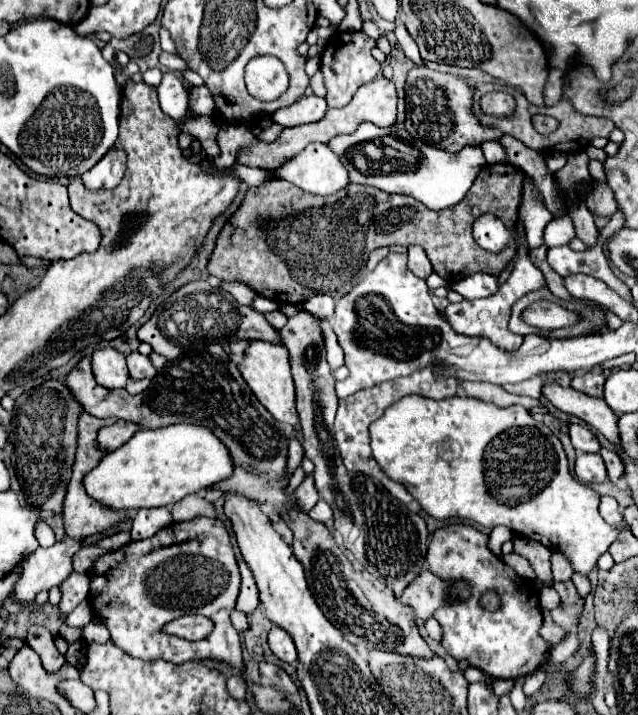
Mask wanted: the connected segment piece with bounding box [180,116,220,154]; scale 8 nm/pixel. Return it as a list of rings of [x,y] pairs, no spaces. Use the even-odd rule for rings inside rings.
[[[195,116],[180,126],[181,131],[195,134],[199,142],[203,142],[203,150],[207,154],[219,154],[216,136],[220,126],[211,116]]]

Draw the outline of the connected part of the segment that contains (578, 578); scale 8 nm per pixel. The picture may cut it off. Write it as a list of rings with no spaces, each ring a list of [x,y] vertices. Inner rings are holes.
[[[574,573],[571,580],[581,597],[585,598],[591,592],[591,583],[587,577]]]

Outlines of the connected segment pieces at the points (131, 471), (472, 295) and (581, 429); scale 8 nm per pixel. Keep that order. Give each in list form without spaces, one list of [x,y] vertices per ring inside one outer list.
[[[117,422],[99,430],[97,448],[107,454],[91,472],[85,474],[83,486],[93,500],[113,512],[175,504],[189,494],[229,478],[233,472],[227,448],[203,426],[173,424],[169,428],[139,430],[137,424]]]
[[[478,272],[463,278],[461,282],[453,284],[453,290],[457,290],[465,300],[485,298],[499,290],[498,277],[484,272]]]
[[[569,424],[569,434],[571,434],[571,442],[573,442],[575,450],[581,450],[581,452],[599,452],[601,450],[597,436],[587,426]]]

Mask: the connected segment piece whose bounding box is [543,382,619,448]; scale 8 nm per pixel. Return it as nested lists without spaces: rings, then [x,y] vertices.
[[[545,384],[543,396],[561,412],[573,414],[581,420],[585,420],[591,428],[599,430],[609,442],[613,442],[619,448],[619,436],[617,436],[617,418],[613,410],[603,402],[603,398],[591,398],[583,392],[577,392],[571,386],[561,384]]]

